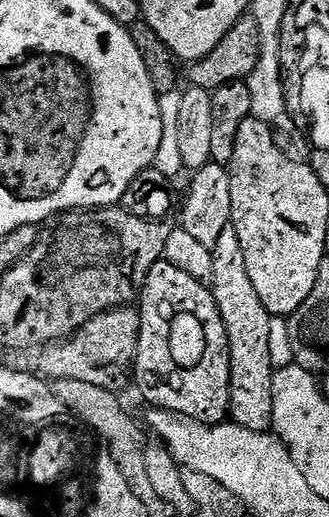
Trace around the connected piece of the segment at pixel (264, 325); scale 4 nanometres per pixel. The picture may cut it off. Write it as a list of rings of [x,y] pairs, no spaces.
[[[232,225],[226,227],[219,237],[216,246],[211,249],[213,256],[213,276],[210,289],[218,312],[222,316],[222,324],[226,328],[228,337],[228,351],[230,352],[230,411],[231,421],[237,426],[245,426],[251,430],[272,430],[272,413],[274,412],[274,388],[272,387],[272,322],[273,315],[266,312],[262,300],[258,300],[258,292],[254,292],[254,283],[246,272],[246,260],[242,256],[242,244],[238,240],[238,232],[234,232]]]

